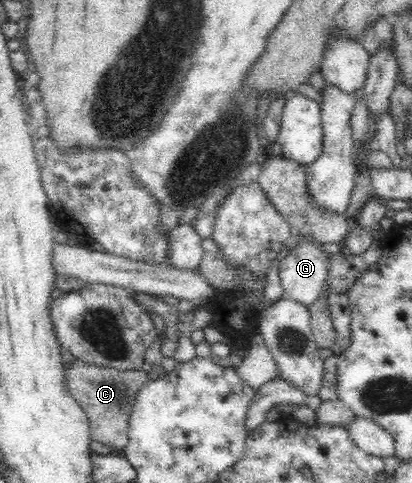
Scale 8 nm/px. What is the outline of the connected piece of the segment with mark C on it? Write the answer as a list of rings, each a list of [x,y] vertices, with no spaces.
[[[80,359],[65,363],[67,390],[87,413],[92,440],[110,448],[122,450],[128,444],[129,419],[141,387],[149,383],[147,369],[119,371],[99,367]]]

